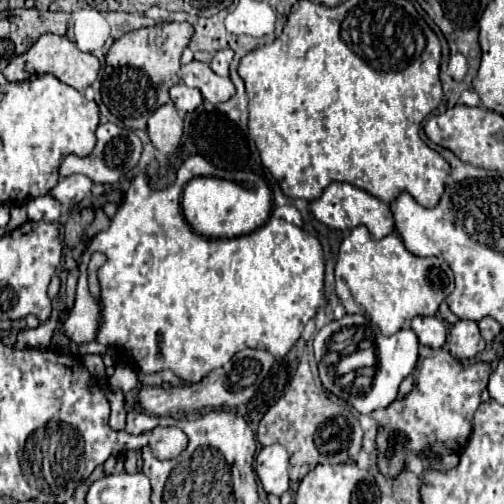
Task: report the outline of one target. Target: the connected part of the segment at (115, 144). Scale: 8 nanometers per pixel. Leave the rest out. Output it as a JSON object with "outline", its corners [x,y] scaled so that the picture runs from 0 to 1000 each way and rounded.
{"outline":[[[206,242],[206,246],[194,246],[194,258],[190,258],[190,290],[187,298],[159,313],[151,306],[139,306],[127,313],[127,321],[119,325],[119,349],[139,349],[139,345],[167,345],[175,349],[183,361],[202,361],[202,365],[222,365],[222,361],[234,361],[238,349],[246,349],[254,337],[262,337],[274,317],[278,317],[278,302],[282,302],[282,282],[278,274],[262,262],[262,258],[250,258],[250,254],[238,254],[222,242]]]}

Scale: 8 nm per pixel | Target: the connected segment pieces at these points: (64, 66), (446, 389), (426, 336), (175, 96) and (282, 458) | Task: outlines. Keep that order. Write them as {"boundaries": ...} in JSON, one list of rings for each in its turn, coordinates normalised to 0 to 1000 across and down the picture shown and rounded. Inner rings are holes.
{"boundaries":[[[[83,67],[48,107],[32,111],[12,135],[8,135],[8,151],[20,163],[40,163],[52,159],[67,147],[103,147],[111,151],[119,163],[151,175],[151,179],[167,179],[171,171],[179,171],[198,139],[198,123],[190,111],[159,103],[151,95],[147,83],[139,83],[131,71],[115,71],[115,67]]],[[[849,702],[849,718],[825,734],[821,774],[802,794],[782,794],[770,806],[774,837],[750,861],[750,925],[758,940],[786,944],[806,893],[849,893],[861,873],[877,873],[897,897],[909,897],[933,865],[940,810],[952,802],[952,778],[964,770],[968,746],[972,726],[960,718],[921,730],[901,706],[857,710]]],[[[825,627],[813,639],[817,655],[825,659],[833,683],[853,690],[877,690],[885,679],[885,643],[869,627]]],[[[345,167],[337,175],[337,198],[357,222],[385,222],[401,206],[401,187],[389,175],[377,175],[369,167]]],[[[524,885],[508,905],[508,940],[532,980],[560,984],[571,972],[571,897],[563,885]]]]}

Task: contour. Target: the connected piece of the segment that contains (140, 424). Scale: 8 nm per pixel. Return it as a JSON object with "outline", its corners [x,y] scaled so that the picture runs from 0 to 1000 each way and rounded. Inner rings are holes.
{"outline":[[[286,817],[278,829],[254,829],[252,819],[248,855],[256,861],[286,861],[294,853],[306,853],[310,845],[321,845],[321,841],[310,841],[308,833],[315,833],[315,829]]]}

